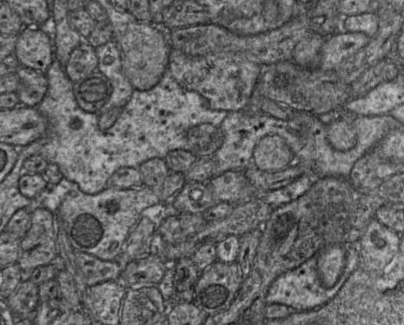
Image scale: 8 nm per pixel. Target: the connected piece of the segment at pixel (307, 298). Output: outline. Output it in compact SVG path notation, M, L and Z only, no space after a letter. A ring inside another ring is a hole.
M314 255L279 275L269 286L266 301L312 308L326 303L337 292L337 287L326 287L322 283L318 273L317 255Z

